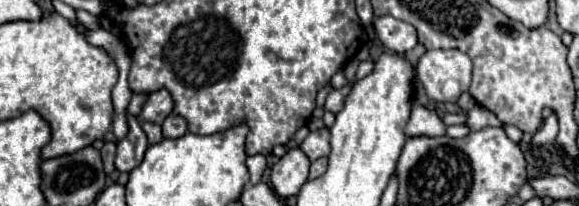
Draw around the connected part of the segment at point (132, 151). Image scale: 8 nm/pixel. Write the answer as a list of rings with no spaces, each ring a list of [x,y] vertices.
[[[129,116],[129,134],[117,142],[115,168],[119,172],[131,172],[133,168],[137,168],[143,160],[147,146],[149,146],[149,142],[147,142],[143,128],[139,126],[137,118]]]

